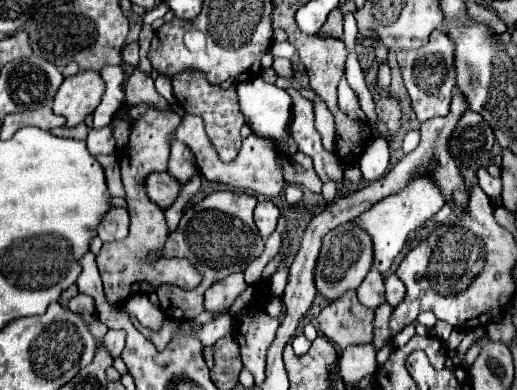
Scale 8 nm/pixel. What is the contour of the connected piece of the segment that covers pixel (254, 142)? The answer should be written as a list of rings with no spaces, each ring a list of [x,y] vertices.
[[[185,114],[183,116],[183,120],[181,120],[181,124],[179,124],[177,132],[175,132],[175,138],[179,142],[187,144],[193,150],[193,154],[197,158],[199,172],[209,182],[221,182],[221,184],[231,186],[233,190],[257,192],[257,194],[263,194],[267,198],[275,198],[275,196],[281,194],[281,190],[283,190],[283,174],[281,174],[281,166],[277,162],[277,152],[273,148],[273,140],[265,140],[265,138],[259,138],[259,136],[251,134],[249,138],[243,140],[243,148],[239,150],[237,158],[231,160],[231,162],[223,162],[217,156],[217,150],[213,148],[209,138],[207,138],[207,132],[205,132],[201,116],[193,116],[193,114]]]

